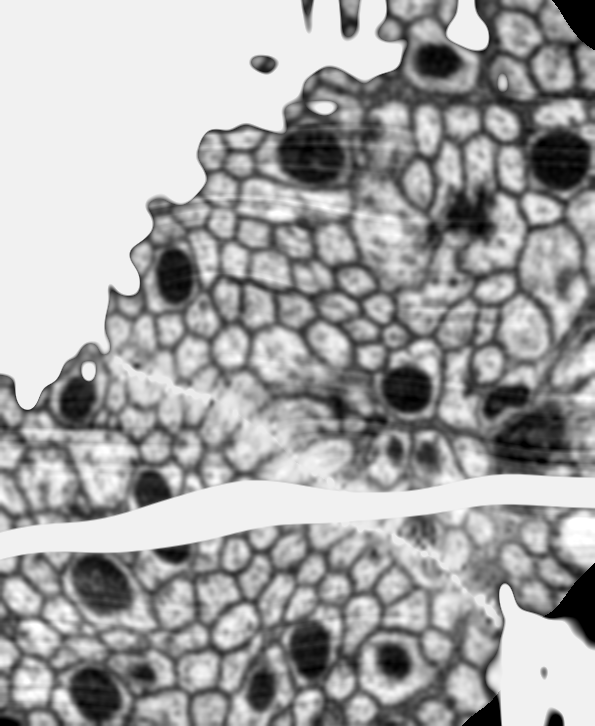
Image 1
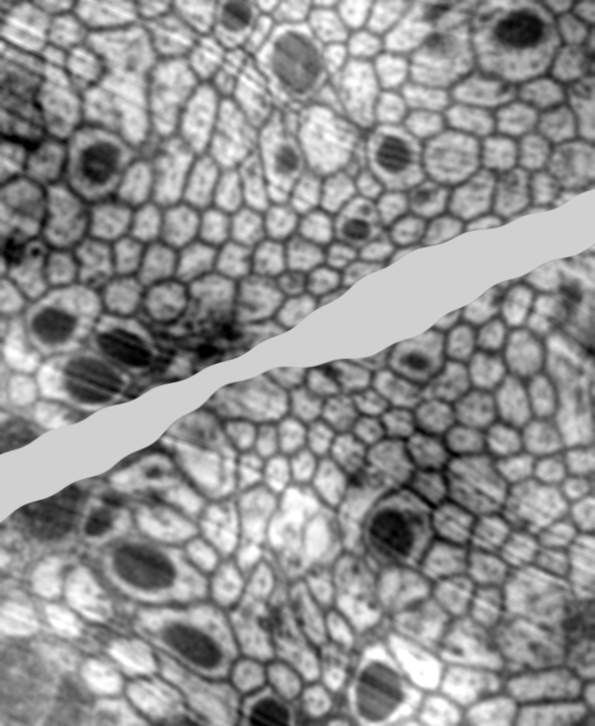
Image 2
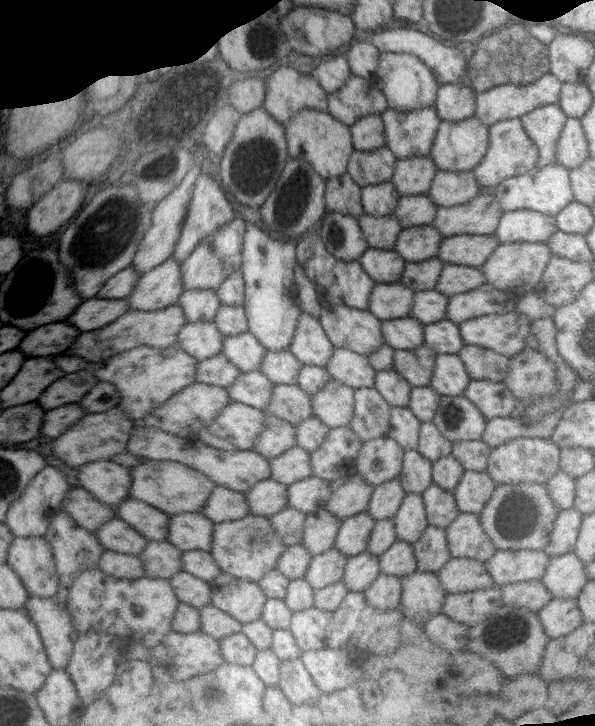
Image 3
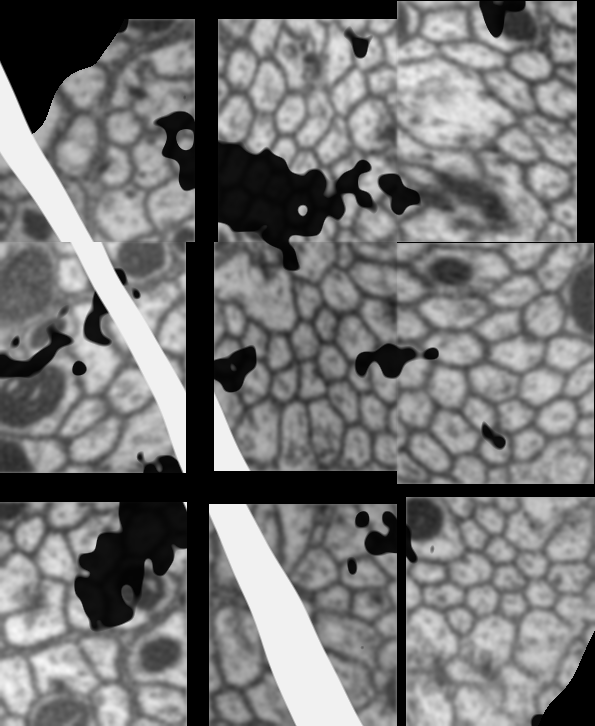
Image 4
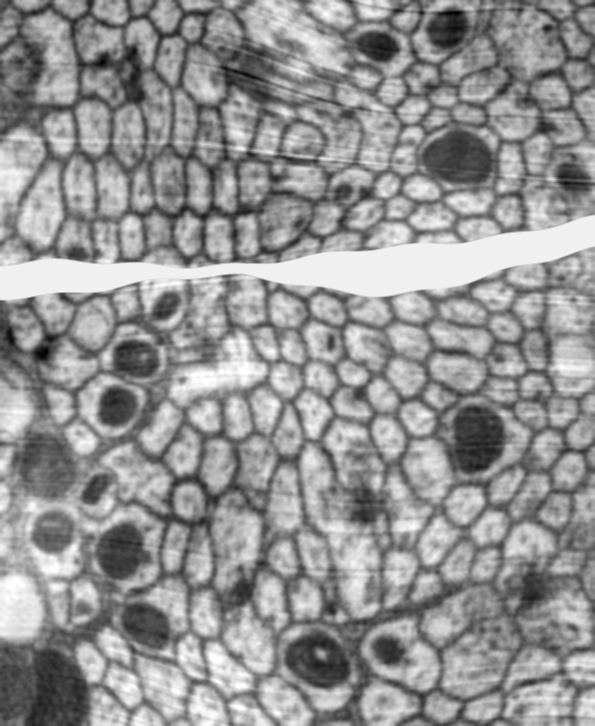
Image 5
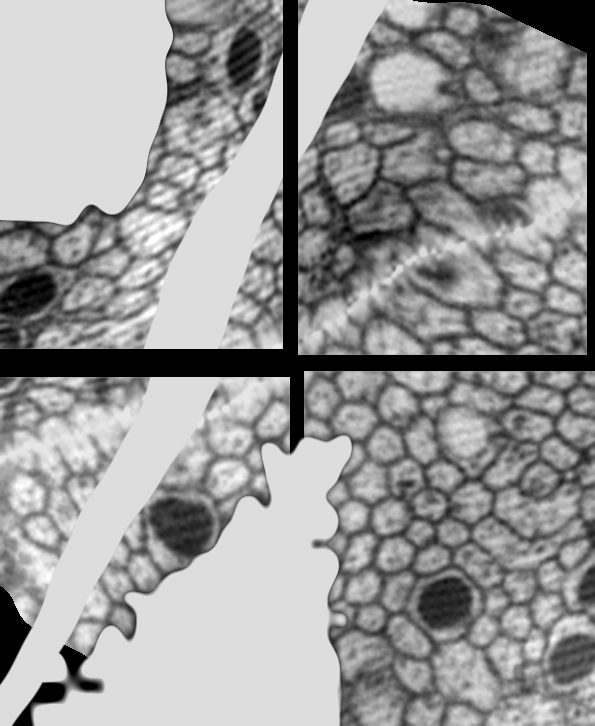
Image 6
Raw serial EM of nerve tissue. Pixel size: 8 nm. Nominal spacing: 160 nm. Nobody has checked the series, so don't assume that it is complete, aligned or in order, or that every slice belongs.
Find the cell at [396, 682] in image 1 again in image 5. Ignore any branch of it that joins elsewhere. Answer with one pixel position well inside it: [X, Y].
[42, 210]

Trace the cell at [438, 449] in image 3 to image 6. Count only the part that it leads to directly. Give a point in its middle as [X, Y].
[429, 504]

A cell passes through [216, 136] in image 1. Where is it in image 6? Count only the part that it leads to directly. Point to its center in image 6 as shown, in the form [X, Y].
[177, 528]

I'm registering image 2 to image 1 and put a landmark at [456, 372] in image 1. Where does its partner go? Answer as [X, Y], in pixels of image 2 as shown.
[183, 500]

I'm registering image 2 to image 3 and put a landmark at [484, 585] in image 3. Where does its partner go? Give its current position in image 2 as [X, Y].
[516, 177]

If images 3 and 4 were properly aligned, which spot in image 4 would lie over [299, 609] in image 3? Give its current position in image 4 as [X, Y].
[504, 532]

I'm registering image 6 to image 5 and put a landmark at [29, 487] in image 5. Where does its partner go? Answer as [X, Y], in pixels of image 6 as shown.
[278, 44]

